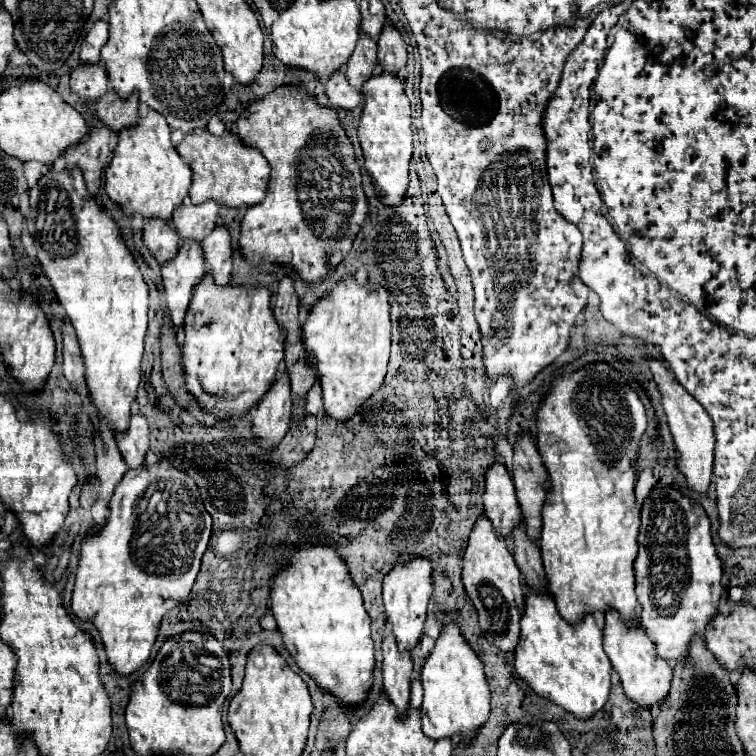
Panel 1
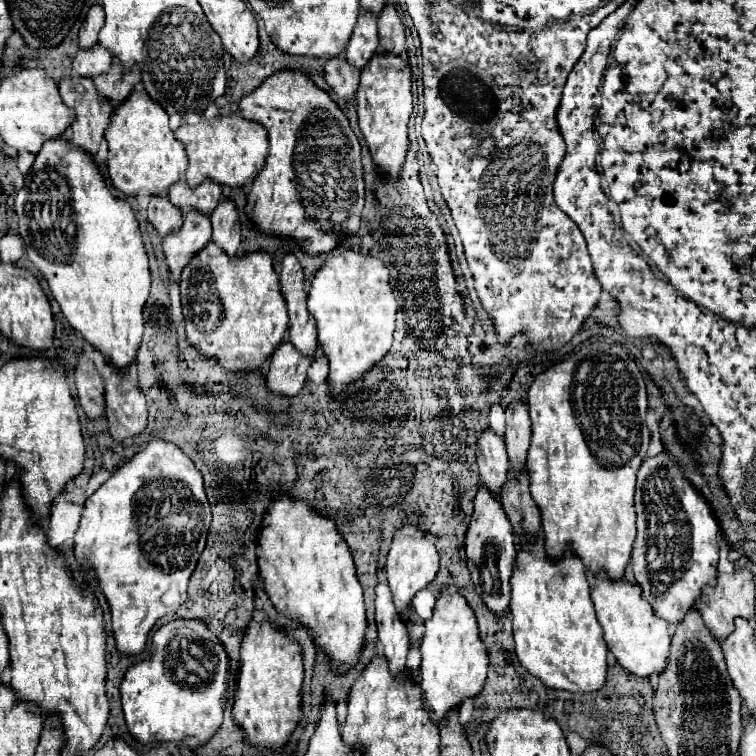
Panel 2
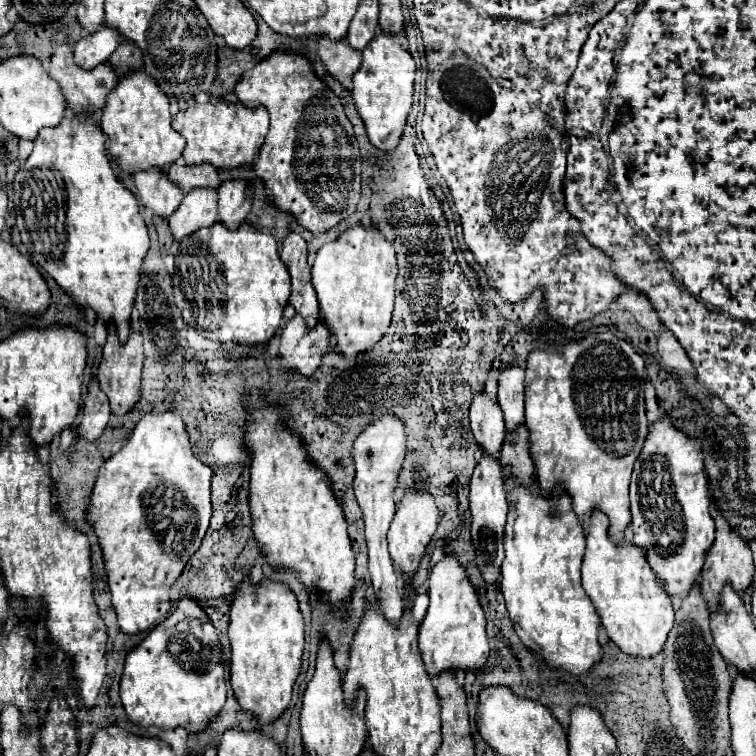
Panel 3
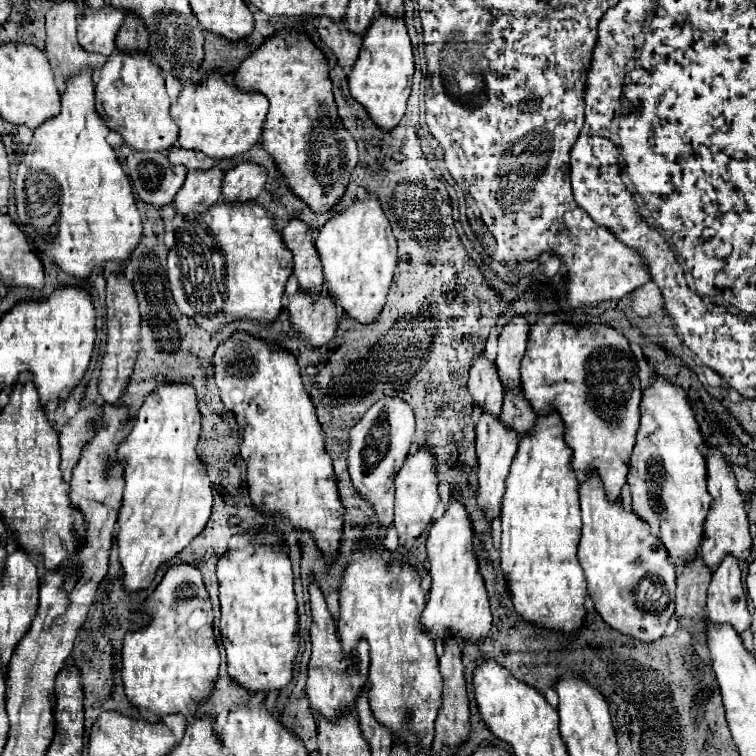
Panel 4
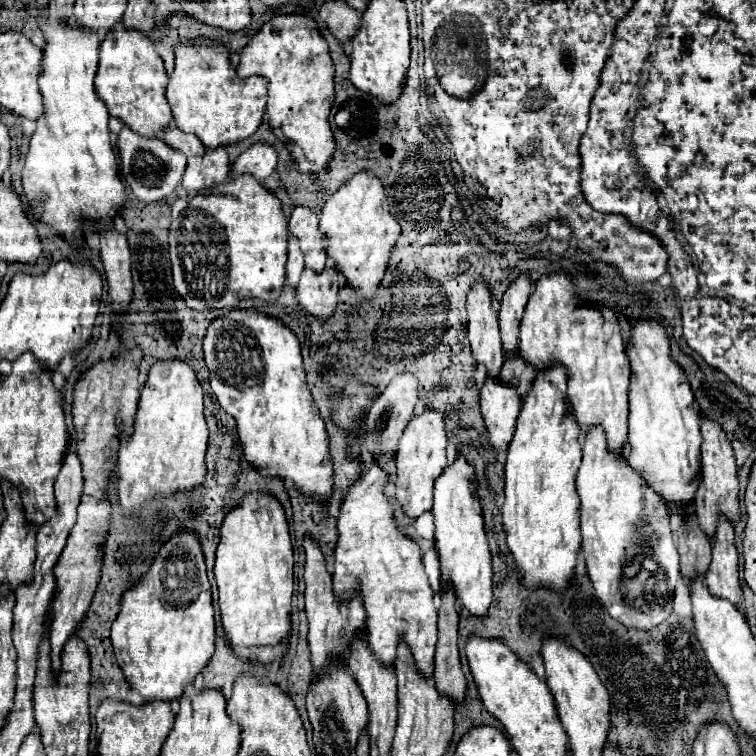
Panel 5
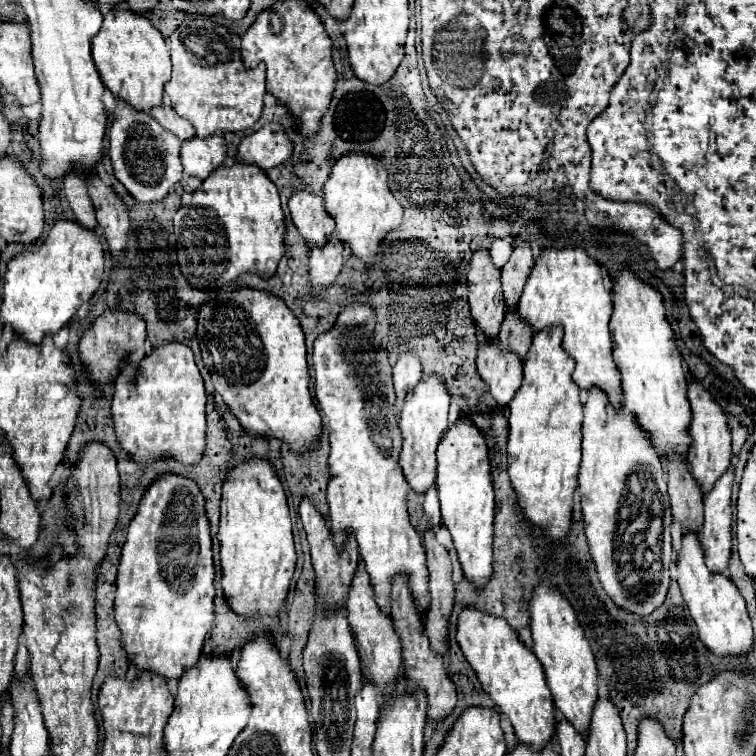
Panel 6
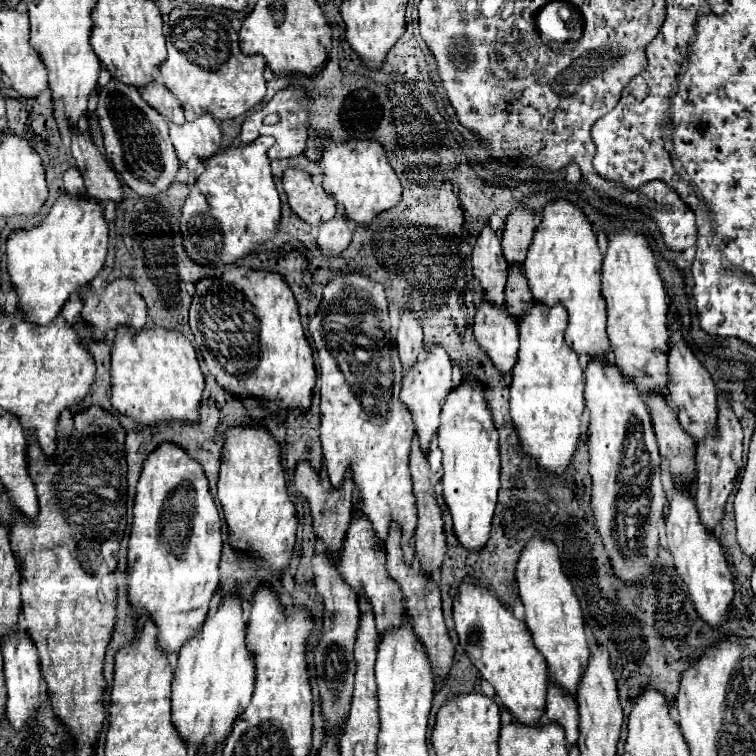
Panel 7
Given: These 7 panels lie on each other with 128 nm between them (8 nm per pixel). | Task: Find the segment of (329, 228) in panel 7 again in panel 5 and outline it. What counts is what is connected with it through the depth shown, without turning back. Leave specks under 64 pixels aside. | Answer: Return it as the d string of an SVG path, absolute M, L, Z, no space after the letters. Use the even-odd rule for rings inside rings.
M304 268L300 282L298 282L298 304L304 312L326 320L332 316L336 308L336 294L338 294L338 272L336 268L326 268L324 272L312 272Z

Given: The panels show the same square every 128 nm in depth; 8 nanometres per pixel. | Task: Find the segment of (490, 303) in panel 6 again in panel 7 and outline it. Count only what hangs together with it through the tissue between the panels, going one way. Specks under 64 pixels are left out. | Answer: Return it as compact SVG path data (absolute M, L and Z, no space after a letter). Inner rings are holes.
M490 224L478 234L478 242L472 250L472 272L480 280L486 300L494 304L504 302L504 286L508 276L508 264L502 254L502 236Z

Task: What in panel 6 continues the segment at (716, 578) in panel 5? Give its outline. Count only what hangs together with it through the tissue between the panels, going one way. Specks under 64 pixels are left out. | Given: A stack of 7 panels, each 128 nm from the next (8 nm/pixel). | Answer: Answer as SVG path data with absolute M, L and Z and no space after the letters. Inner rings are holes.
M734 466L724 472L710 492L704 494L704 524L698 530L698 538L704 548L706 566L714 572L726 572L730 558L730 526L732 526L732 482Z

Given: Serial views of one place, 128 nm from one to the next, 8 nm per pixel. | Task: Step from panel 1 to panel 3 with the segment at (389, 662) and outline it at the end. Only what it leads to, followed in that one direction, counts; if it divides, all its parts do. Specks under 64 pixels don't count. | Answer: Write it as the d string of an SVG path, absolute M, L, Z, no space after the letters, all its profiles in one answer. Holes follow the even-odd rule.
M382 414L372 420L360 436L356 436L352 446L356 478L354 478L354 494L364 514L366 524L366 542L368 542L368 556L370 556L370 574L372 574L372 588L376 598L380 600L382 612L390 622L398 622L402 616L402 596L398 594L396 574L392 568L392 558L386 544L386 534L394 516L394 492L398 486L398 476L402 470L402 462L406 456L406 426L398 414Z

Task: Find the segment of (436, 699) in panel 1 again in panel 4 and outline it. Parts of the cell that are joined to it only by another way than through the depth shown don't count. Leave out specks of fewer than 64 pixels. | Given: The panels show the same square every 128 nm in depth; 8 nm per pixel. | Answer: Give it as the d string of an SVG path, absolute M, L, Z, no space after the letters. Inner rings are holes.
M456 490L452 492L444 514L432 522L426 542L432 588L426 610L422 612L422 624L424 628L428 628L428 634L436 640L436 644L442 642L444 632L458 634L464 640L480 640L488 634L492 626L488 592L484 578L480 574L472 538L474 538L472 518L464 508L460 492Z

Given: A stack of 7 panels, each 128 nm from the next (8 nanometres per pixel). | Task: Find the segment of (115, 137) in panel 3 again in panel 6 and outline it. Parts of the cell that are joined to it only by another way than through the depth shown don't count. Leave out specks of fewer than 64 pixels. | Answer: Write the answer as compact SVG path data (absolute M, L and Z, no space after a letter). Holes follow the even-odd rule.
M116 4L104 12L100 32L92 38L92 58L104 86L120 100L130 102L136 110L150 110L162 104L164 84L170 78L170 52L158 28L146 16L128 12L126 4Z

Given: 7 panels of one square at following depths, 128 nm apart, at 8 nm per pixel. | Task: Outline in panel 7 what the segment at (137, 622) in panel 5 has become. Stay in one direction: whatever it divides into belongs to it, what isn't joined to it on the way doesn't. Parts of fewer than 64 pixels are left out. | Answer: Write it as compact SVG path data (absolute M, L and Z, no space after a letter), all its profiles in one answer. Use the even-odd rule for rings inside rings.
M174 442L158 444L158 448L154 448L144 460L136 488L134 522L128 544L128 592L132 610L138 616L148 612L154 618L158 626L158 646L164 652L178 652L182 644L200 630L208 612L210 598L220 582L220 552L220 514L210 494L210 484L202 464L188 456L188 452Z

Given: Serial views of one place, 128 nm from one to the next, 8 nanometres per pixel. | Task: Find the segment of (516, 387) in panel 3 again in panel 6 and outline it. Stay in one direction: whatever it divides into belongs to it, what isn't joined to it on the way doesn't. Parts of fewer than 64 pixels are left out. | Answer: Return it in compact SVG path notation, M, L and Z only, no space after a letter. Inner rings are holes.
M516 242L508 262L502 268L502 286L504 286L504 298L508 308L514 308L518 304L518 298L522 294L532 264L534 264L534 254L530 244Z

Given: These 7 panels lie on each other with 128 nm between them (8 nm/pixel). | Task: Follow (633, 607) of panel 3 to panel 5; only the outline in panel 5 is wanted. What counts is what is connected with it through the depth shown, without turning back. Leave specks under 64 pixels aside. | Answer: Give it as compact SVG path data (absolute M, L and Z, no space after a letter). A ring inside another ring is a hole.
M594 424L588 428L584 436L584 456L582 466L576 476L576 490L580 494L580 528L582 528L582 550L586 558L586 570L594 584L596 596L604 602L606 610L612 618L622 622L624 626L650 630L662 620L668 618L668 610L658 610L654 614L640 612L628 604L620 594L620 576L624 560L636 556L636 542L648 538L650 540L650 556L664 568L670 588L674 588L676 578L680 574L678 568L678 552L674 544L672 526L668 506L658 492L628 464L622 452L608 452L608 442L604 436L604 428Z

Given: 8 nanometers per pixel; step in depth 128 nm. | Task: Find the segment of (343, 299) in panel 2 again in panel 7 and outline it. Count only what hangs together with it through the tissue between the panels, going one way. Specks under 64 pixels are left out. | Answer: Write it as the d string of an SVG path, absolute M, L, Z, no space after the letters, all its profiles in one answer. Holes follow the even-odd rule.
M328 140L328 146L322 152L322 166L324 190L334 194L334 200L344 208L346 216L360 226L368 226L378 212L396 206L402 198L400 180L378 140Z

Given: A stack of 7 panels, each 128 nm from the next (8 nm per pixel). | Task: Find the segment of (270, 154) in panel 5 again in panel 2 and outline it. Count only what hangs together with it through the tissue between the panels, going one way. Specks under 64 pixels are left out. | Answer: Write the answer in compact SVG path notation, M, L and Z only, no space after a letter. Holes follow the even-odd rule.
M222 200L212 212L212 242L216 242L230 256L240 246L240 218L234 200Z

